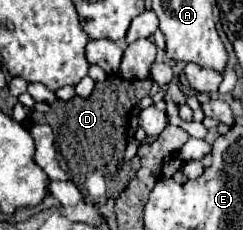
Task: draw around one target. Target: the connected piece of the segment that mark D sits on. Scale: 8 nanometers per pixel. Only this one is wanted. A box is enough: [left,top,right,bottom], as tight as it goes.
[31,74,138,200]

